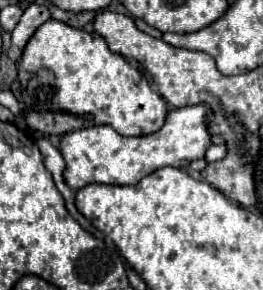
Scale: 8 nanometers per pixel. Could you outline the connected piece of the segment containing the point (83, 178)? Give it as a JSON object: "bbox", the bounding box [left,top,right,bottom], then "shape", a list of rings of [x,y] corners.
{"bbox":[60,104,210,190],"shape":[[[204,104],[170,110],[166,116],[166,124],[158,132],[150,136],[136,136],[136,138],[120,136],[112,126],[92,126],[92,128],[66,132],[60,140],[60,152],[66,160],[64,180],[74,190],[80,190],[92,182],[134,186],[144,176],[152,174],[158,168],[164,166],[188,168],[192,160],[204,156],[210,144],[206,114],[208,108]]]}

